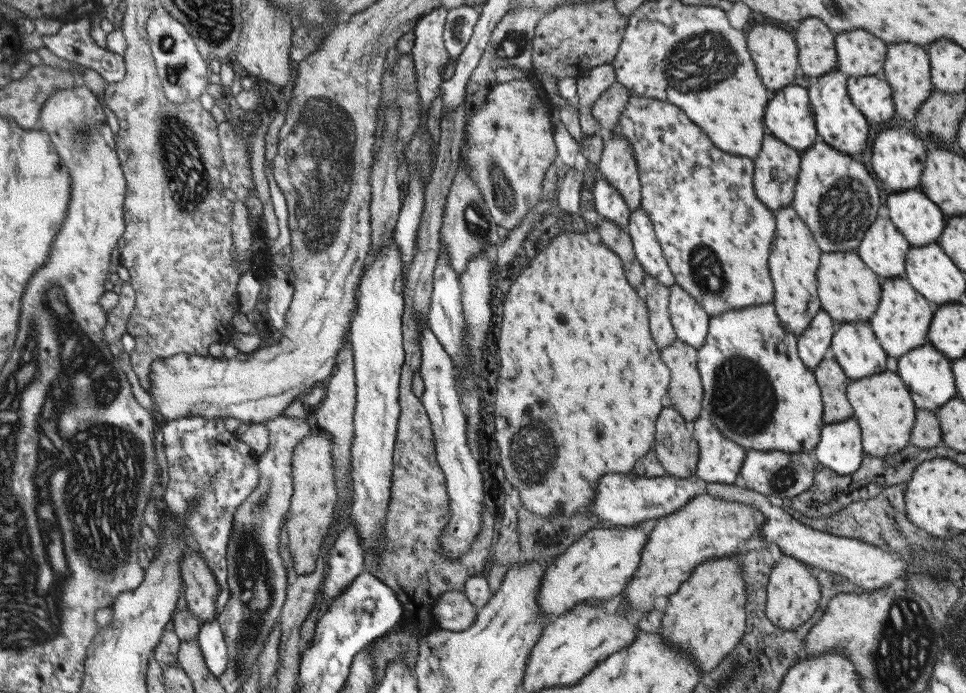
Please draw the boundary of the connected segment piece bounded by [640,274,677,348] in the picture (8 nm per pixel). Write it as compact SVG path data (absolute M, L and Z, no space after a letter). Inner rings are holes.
M646 274L640 292L644 301L646 301L652 339L658 347L667 347L677 339L670 320L670 289L659 283L656 277Z

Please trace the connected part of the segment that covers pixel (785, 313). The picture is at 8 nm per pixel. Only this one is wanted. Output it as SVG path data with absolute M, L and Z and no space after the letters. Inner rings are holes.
M782 208L776 214L776 236L770 249L770 274L774 286L772 304L780 321L796 336L808 328L821 309L816 270L820 266L822 253L813 232L810 232L802 218L798 218L794 208Z

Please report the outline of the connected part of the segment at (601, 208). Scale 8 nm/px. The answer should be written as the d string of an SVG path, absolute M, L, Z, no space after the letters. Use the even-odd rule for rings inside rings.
M598 177L593 189L595 210L610 221L626 229L630 218L630 207L622 193L604 177Z

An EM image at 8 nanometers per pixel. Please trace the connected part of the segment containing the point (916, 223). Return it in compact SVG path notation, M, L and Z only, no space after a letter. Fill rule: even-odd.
M919 188L889 192L890 219L910 246L937 241L946 226L946 215Z

